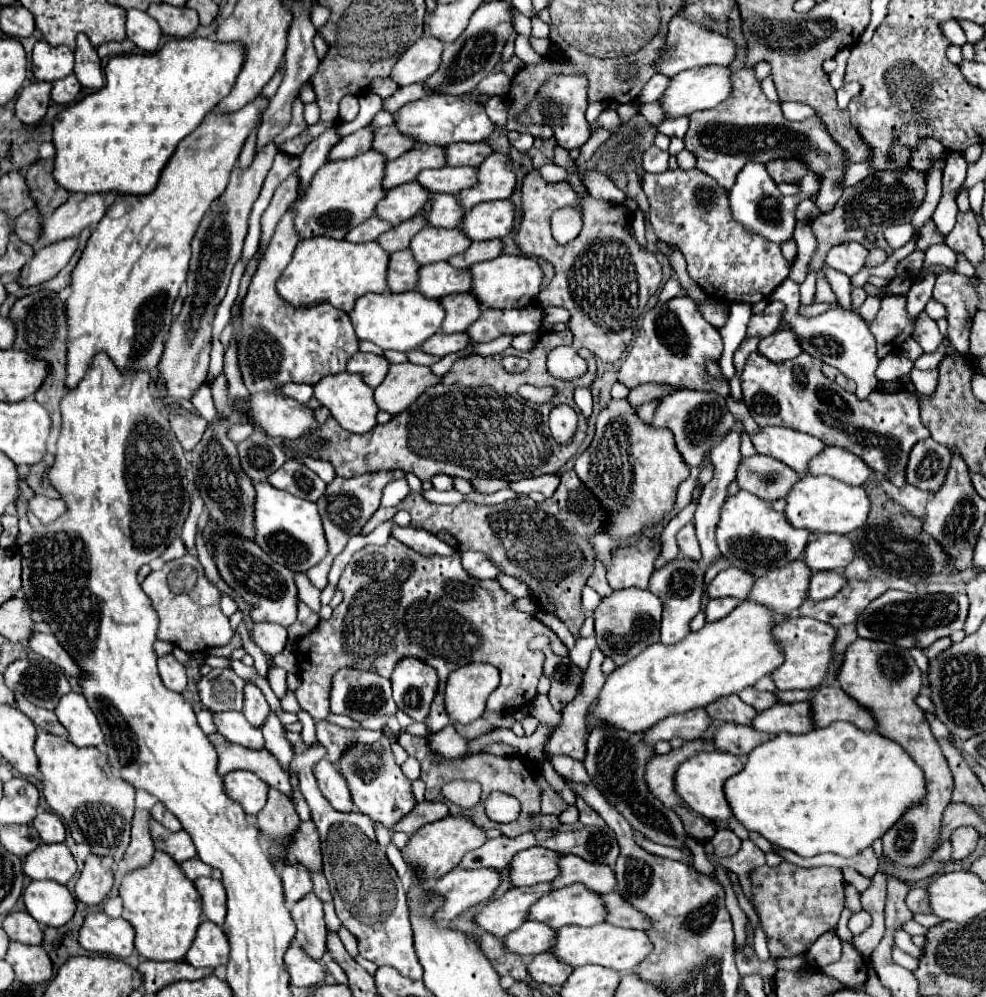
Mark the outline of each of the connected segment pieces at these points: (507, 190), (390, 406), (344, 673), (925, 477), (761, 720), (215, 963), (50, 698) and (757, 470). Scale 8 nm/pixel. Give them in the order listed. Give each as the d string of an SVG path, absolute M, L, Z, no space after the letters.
M491 153L483 165L477 167L479 171L479 183L471 189L463 189L463 193L457 195L461 209L469 211L477 203L483 201L495 201L495 199L509 199L515 189L515 171L509 161L509 157L501 153Z
M405 363L391 365L383 383L375 387L373 399L381 411L391 415L405 411L427 387L437 385L441 377L435 377L429 367Z
M341 669L333 677L329 709L337 715L347 715L355 721L363 721L373 715L393 715L397 705L391 697L391 681L377 675L375 671L357 671L357 669Z
M935 439L919 441L909 455L907 483L923 491L937 493L947 477L949 463L951 451L947 451L945 445L937 443Z
M777 703L771 709L757 713L751 727L755 731L763 731L769 735L779 735L783 731L789 733L807 733L811 727L811 705L803 703Z
M203 921L197 929L195 941L185 955L185 961L195 967L217 969L229 961L227 935L211 921Z
M17 659L5 669L3 677L13 693L21 693L33 705L51 711L55 709L59 697L71 691L63 669L51 665L47 659Z
M767 455L743 457L737 469L737 485L763 501L775 501L789 493L799 475L777 459Z

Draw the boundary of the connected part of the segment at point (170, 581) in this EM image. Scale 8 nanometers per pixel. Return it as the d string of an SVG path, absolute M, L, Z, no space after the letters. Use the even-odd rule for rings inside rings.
M183 555L181 559L167 561L161 569L151 571L141 583L145 595L151 601L151 607L159 615L159 631L157 639L171 641L187 653L207 651L211 647L227 645L233 637L230 620L221 613L219 589L207 579L197 555ZM197 573L197 575L195 575Z

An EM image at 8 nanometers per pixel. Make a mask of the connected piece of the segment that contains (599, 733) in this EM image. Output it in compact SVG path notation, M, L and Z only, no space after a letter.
M601 725L587 735L587 757L583 765L591 777L591 783L631 823L635 831L639 831L643 837L651 839L653 843L687 849L687 843L685 843L687 833L683 829L683 821L677 817L677 813L669 811L661 801L651 797L651 791L645 785L643 771L645 771L647 759L651 757L653 757L653 749L643 745L643 735Z

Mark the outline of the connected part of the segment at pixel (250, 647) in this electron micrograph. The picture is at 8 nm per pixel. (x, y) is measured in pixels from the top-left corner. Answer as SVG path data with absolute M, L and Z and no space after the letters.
M243 621L238 626L238 632L240 633L242 638L242 643L243 643L242 647L254 659L255 669L257 670L259 675L263 677L267 677L267 672L268 672L267 655L251 639L247 627Z

